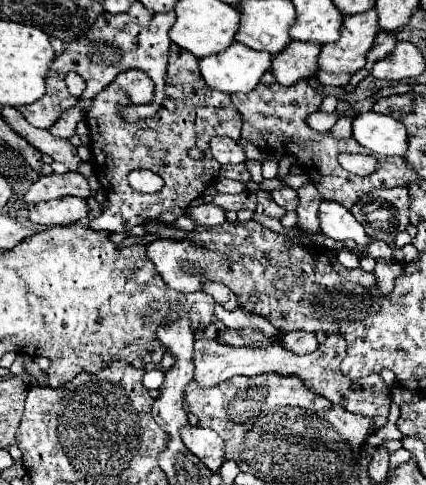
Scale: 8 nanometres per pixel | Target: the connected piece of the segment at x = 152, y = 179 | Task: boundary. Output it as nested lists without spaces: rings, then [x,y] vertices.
[[[146,169],[132,170],[132,172],[128,174],[128,182],[130,182],[130,186],[132,186],[136,192],[149,194],[156,193],[158,188],[164,186],[164,182],[162,182],[160,176],[152,174],[152,170]]]

